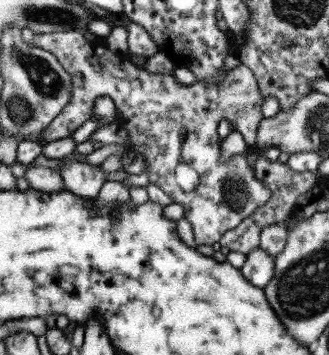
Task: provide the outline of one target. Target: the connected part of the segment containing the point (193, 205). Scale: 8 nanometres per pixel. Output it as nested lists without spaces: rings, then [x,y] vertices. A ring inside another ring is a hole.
[[[22,28],[19,30],[22,39],[34,47],[50,52],[58,64],[70,76],[69,101],[67,105],[55,116],[55,119],[39,131],[39,141],[44,144],[70,137],[85,120],[91,119],[93,101],[100,97],[106,97],[113,102],[116,110],[119,110],[123,122],[127,122],[127,150],[131,150],[133,156],[139,156],[145,160],[145,167],[141,171],[149,184],[160,188],[171,197],[173,203],[181,204],[184,210],[184,218],[189,221],[193,238],[196,244],[212,245],[229,230],[236,228],[246,216],[249,216],[258,206],[269,200],[270,188],[262,181],[255,178],[251,158],[253,151],[247,150],[245,154],[237,154],[227,160],[222,160],[222,139],[216,132],[217,124],[221,119],[235,124],[235,131],[253,130],[263,119],[261,117],[261,99],[257,91],[256,77],[242,64],[235,66],[224,76],[222,83],[207,85],[203,81],[195,81],[189,86],[183,86],[177,82],[173,75],[149,74],[145,69],[136,67],[127,56],[109,52],[103,43],[92,43],[83,38],[82,32],[77,30],[65,30],[63,32],[36,33]]]

